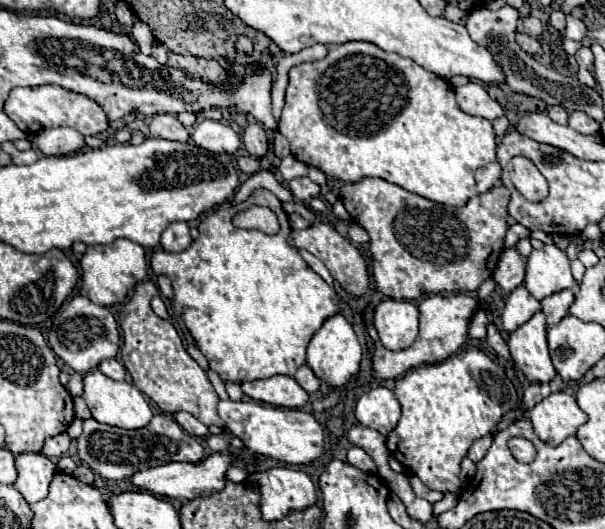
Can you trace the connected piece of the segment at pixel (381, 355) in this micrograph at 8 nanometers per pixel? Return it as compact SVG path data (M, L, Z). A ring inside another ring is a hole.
M467 293L457 295L429 295L418 305L419 307L419 333L415 343L403 351L387 351L379 341L373 343L373 373L375 377L389 377L397 379L411 367L423 365L423 363L439 363L453 355L463 343L467 341L467 327L469 319L477 309L477 299Z

